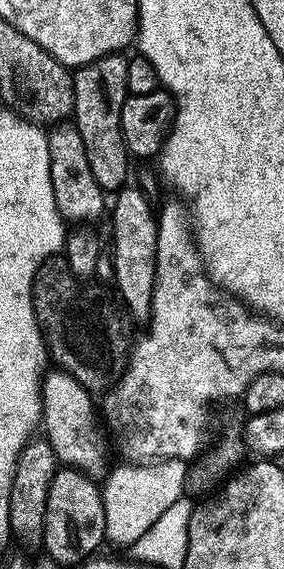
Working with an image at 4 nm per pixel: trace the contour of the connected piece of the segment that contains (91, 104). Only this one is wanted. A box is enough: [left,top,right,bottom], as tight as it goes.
[74,54,133,194]

